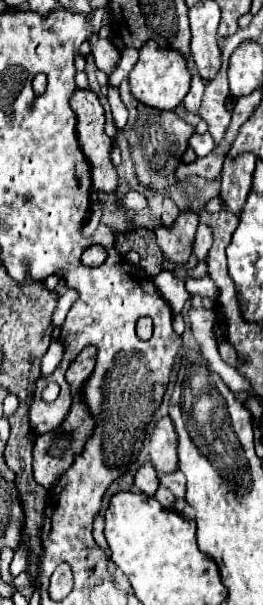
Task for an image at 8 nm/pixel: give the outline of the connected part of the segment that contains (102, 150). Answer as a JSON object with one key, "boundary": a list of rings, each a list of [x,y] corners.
{"boundary":[[[77,88],[73,92],[73,96],[69,98],[69,104],[71,104],[71,108],[73,108],[75,116],[77,116],[77,134],[79,134],[83,154],[87,156],[87,160],[91,164],[93,188],[97,188],[99,192],[105,192],[105,194],[115,194],[117,186],[119,186],[119,180],[117,180],[115,166],[111,164],[113,140],[105,134],[105,112],[103,112],[103,106],[101,106],[97,94],[91,88],[85,88],[85,90]]]}

